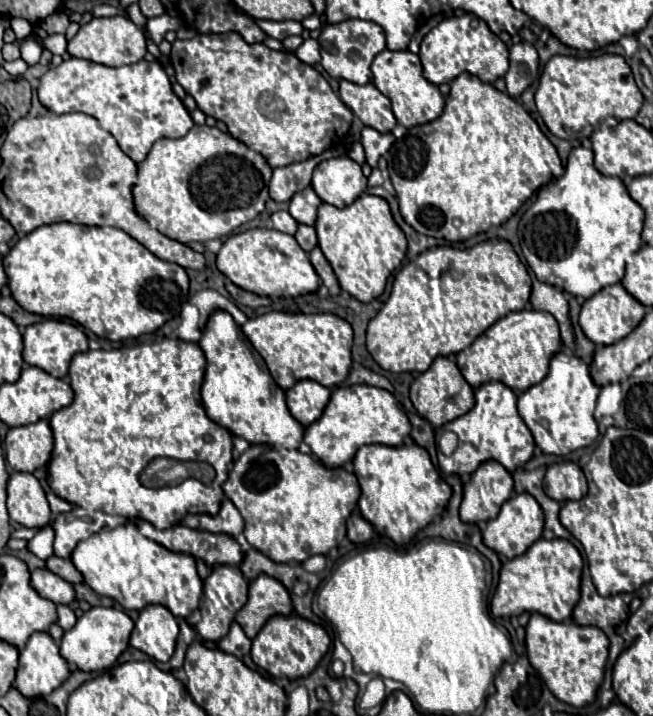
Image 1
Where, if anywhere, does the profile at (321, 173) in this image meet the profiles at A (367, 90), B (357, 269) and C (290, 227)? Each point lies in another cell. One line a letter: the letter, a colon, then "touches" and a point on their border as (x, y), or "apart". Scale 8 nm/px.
A: apart
B: touches (344, 206)
C: apart

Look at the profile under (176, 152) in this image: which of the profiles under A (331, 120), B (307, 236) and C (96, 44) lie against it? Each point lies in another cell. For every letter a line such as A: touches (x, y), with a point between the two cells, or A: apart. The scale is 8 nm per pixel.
A: touches (251, 149)
B: apart
C: apart

